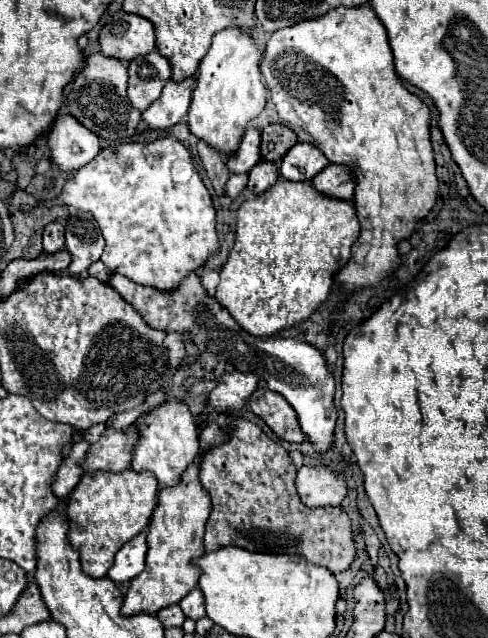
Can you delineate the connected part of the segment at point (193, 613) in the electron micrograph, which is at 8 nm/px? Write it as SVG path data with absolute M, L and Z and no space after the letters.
M192 589L182 601L180 601L180 607L184 611L184 615L192 621L198 621L206 615L206 609L204 609L204 597L202 593L198 593L198 589Z

